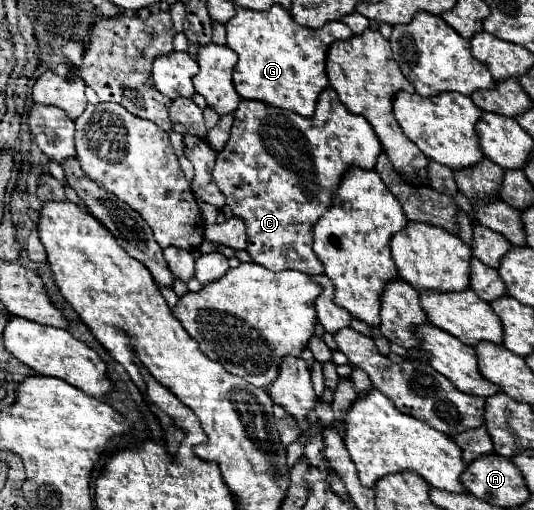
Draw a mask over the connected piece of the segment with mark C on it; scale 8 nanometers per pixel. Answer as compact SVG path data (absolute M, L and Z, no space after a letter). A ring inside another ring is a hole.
M331 88L321 92L315 114L311 118L265 106L257 100L241 100L233 116L235 122L231 128L231 138L225 150L217 154L213 178L219 190L225 194L233 216L245 222L249 256L255 264L261 264L273 272L297 270L309 276L323 274L323 264L313 254L313 226L329 210L329 204L333 204L333 194L349 168L375 168L375 162L381 154L379 138L375 136L371 124L363 116L351 114Z

